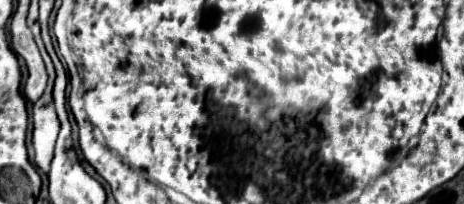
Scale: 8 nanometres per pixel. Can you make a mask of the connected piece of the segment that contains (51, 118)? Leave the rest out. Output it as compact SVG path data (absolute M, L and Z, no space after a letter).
M48 83L44 95L32 105L32 149L34 149L34 163L42 173L48 173L50 161L54 155L54 143L60 131L58 117L54 111L52 101L52 87Z

